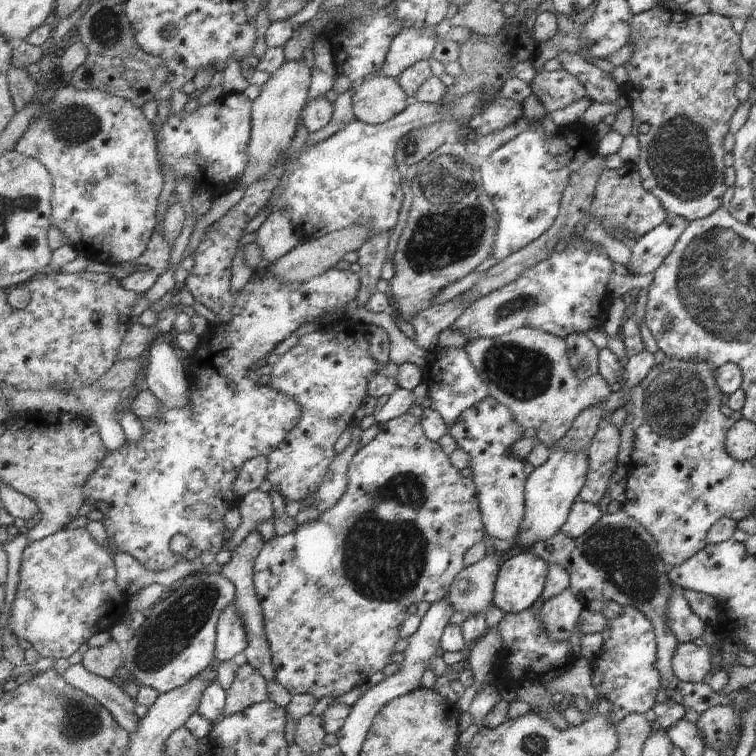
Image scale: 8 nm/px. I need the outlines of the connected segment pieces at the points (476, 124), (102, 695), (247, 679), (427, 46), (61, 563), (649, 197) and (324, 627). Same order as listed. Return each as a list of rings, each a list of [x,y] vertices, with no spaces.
[[[499,96],[487,110],[472,118],[470,128],[473,128],[482,137],[513,125],[523,116],[522,103]]]
[[[83,664],[71,665],[63,675],[71,686],[95,697],[106,706],[115,720],[130,734],[137,730],[140,718],[135,712],[135,703],[123,689],[111,679],[92,673]]]
[[[246,662],[240,665],[237,669],[233,686],[230,686],[230,689],[227,691],[226,707],[221,720],[232,714],[241,712],[250,706],[268,701],[269,692],[267,692],[267,681],[268,680],[251,663]]]
[[[403,28],[402,32],[394,38],[391,43],[390,52],[387,53],[385,65],[382,66],[377,72],[371,74],[371,76],[387,76],[391,78],[398,78],[403,74],[404,70],[407,70],[411,65],[415,63],[429,60],[433,56],[433,52],[437,48],[437,36],[435,36],[435,30],[433,29],[421,29],[416,28],[408,29]]]
[[[85,527],[63,529],[38,541],[29,542],[22,553],[15,600],[11,607],[9,628],[15,638],[24,638],[41,657],[66,659],[79,650],[94,634],[109,631],[130,612],[129,596],[115,582],[117,570],[113,553],[93,539]]]
[[[625,162],[618,169],[605,169],[600,176],[590,215],[600,222],[609,236],[630,245],[661,226],[667,220],[669,212],[659,198],[643,186],[638,166]]]
[[[405,413],[381,424],[375,440],[359,449],[348,472],[347,492],[331,510],[320,514],[319,518],[299,525],[294,533],[275,535],[265,543],[254,564],[254,583],[261,603],[266,624],[267,638],[272,650],[272,663],[276,670],[276,680],[291,695],[308,694],[317,700],[325,696],[341,696],[355,687],[365,685],[369,676],[385,670],[389,658],[393,656],[395,644],[399,640],[399,627],[409,616],[407,610],[417,602],[438,603],[449,596],[455,578],[466,567],[466,552],[476,544],[488,542],[486,524],[482,517],[478,488],[473,478],[461,476],[460,470],[451,462],[451,457],[437,442],[431,440],[423,428],[422,420]]]

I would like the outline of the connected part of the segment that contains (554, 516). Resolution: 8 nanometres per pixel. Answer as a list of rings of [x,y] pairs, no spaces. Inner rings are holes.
[[[565,447],[554,451],[543,466],[535,468],[526,482],[526,516],[521,532],[514,541],[515,546],[526,551],[532,550],[540,540],[550,539],[562,530],[570,517],[575,498],[580,496],[582,488],[586,485],[589,469],[590,458],[587,451],[576,453],[567,451]]]

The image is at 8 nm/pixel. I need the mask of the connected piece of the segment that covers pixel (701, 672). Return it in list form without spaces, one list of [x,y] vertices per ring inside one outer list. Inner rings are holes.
[[[683,643],[678,646],[672,660],[672,667],[683,682],[701,683],[701,680],[707,676],[711,668],[707,649],[705,644],[700,647],[692,643]]]

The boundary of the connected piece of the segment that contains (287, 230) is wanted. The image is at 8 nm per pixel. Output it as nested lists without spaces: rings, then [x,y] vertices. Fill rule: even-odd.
[[[284,210],[270,214],[257,234],[259,234],[257,244],[263,248],[262,266],[265,267],[289,254],[300,245],[301,240],[291,222],[290,214]]]

